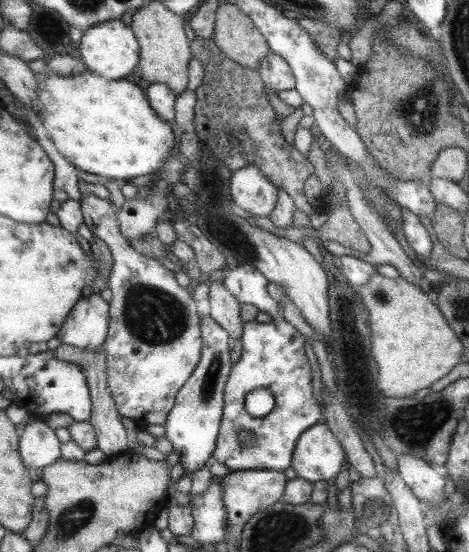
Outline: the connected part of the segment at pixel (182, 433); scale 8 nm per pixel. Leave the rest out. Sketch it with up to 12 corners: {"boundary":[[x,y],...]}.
{"boundary":[[201,318],[203,357],[165,437],[192,476],[216,449],[231,375],[228,331]]}

